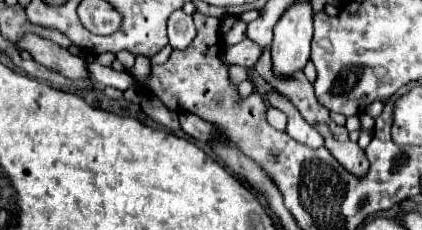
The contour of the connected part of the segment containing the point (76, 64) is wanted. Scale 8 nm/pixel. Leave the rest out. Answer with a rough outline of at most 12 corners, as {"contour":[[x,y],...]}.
{"contour":[[35,33],[17,41],[21,51],[67,79],[87,77],[85,61]]}

